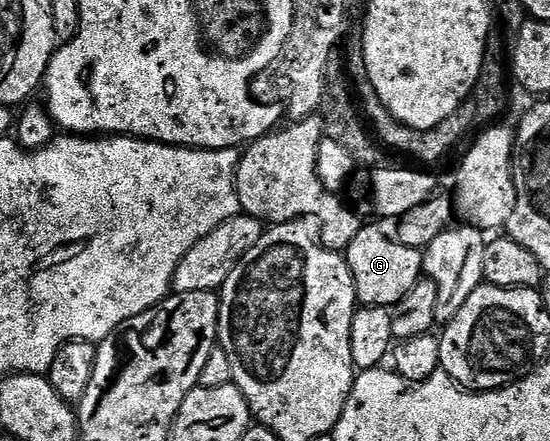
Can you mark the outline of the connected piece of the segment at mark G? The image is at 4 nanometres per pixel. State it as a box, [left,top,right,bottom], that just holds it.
[346,226,424,307]

